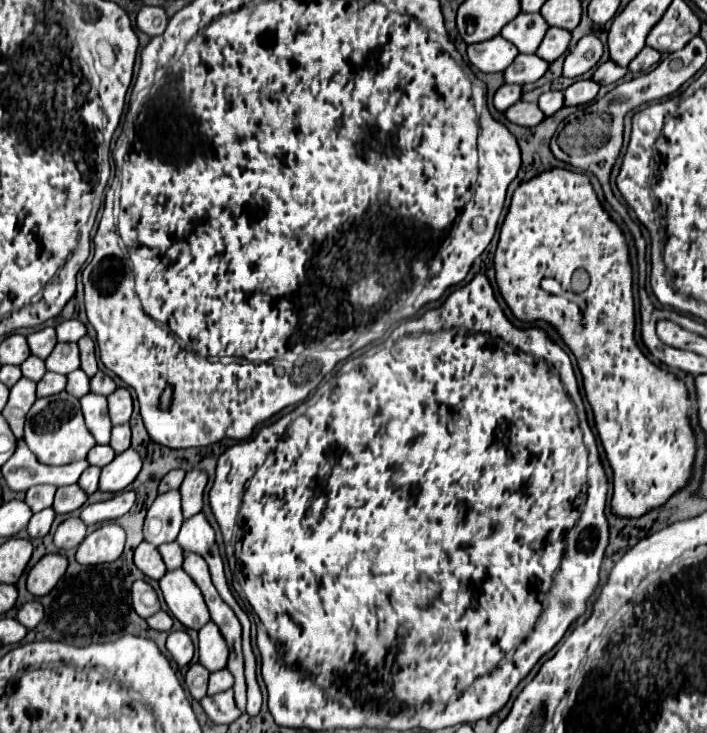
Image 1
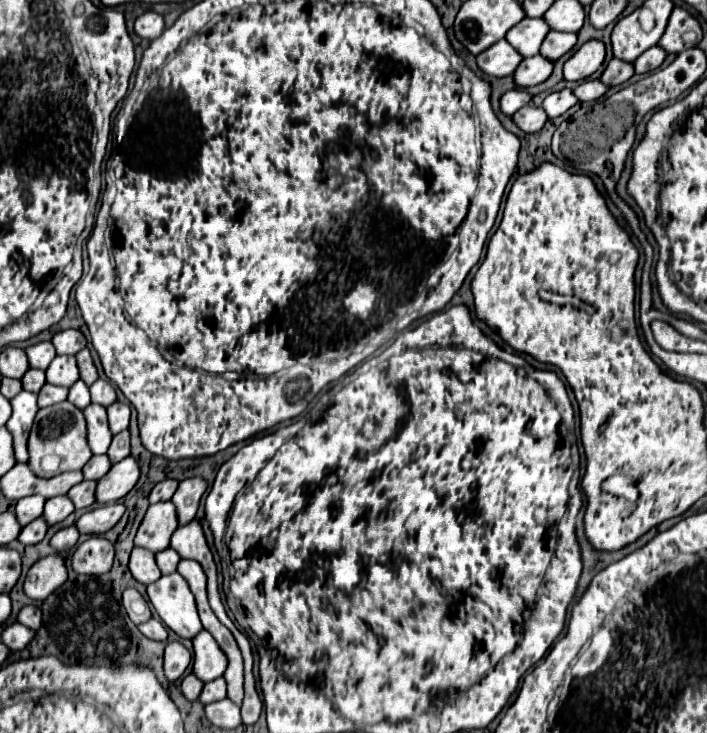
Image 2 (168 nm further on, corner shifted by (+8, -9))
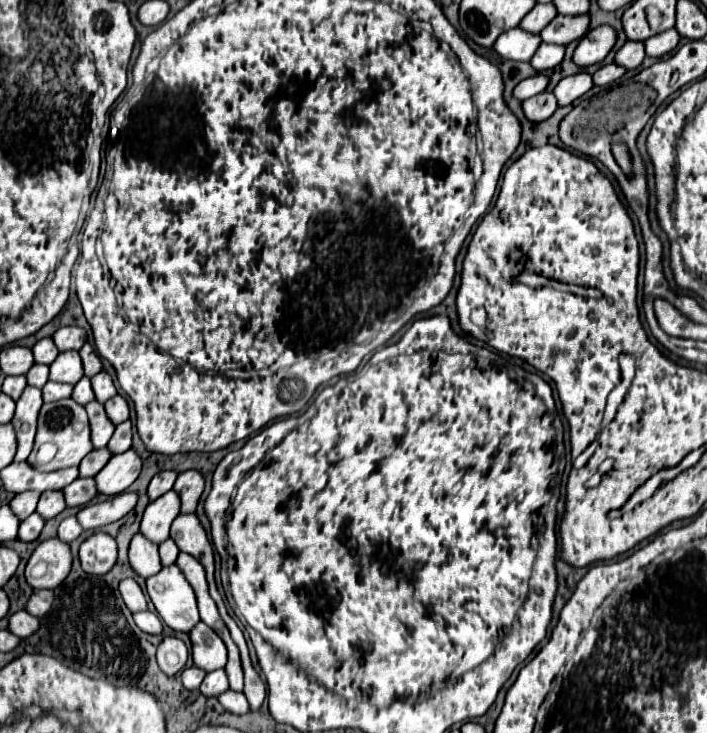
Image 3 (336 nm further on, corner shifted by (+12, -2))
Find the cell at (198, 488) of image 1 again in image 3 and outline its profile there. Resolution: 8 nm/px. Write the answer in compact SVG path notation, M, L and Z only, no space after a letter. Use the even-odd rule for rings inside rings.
M184 471L178 475L174 491L182 499L182 513L194 513L204 493L204 477L198 471Z

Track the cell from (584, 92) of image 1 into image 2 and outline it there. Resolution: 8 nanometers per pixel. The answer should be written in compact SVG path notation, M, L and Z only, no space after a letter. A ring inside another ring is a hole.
M588 80L588 82L582 82L574 88L574 96L580 100L580 102L592 102L592 100L598 100L604 92L608 90L608 86L604 86L602 82L598 80Z

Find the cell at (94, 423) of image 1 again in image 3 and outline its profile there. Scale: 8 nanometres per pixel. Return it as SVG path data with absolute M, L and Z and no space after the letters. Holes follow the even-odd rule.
M90 401L86 405L86 411L88 411L88 417L90 417L90 429L92 429L92 443L94 443L94 449L102 449L108 445L112 433L114 433L114 423L108 419L106 411L104 411L104 405L98 403L98 401Z

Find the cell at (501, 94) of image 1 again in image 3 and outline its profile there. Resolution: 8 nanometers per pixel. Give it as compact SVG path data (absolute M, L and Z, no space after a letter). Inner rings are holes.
M538 73L538 75L534 75L534 77L528 77L528 79L524 79L524 81L520 81L520 83L516 85L514 97L520 99L520 101L530 99L530 97L542 93L542 91L548 87L548 83L550 83L550 77L548 77L546 73Z

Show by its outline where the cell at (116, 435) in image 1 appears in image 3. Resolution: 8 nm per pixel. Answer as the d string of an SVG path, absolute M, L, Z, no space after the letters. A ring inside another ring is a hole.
M124 421L116 427L110 443L108 443L108 449L112 453L124 453L132 447L132 431L130 431L130 421Z

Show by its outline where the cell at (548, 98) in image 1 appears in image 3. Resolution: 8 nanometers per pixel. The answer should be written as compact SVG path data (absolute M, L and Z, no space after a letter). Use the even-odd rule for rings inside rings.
M578 73L578 75L570 75L566 79L562 79L556 89L554 95L558 99L558 105L570 105L574 103L578 97L582 97L584 93L588 93L594 87L592 75L590 73Z

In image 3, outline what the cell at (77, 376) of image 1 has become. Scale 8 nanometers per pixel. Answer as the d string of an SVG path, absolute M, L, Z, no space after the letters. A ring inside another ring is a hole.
M82 377L76 385L74 385L74 393L72 393L72 399L80 405L86 405L90 401L94 401L94 393L92 393L92 385L90 385L90 379L88 377Z

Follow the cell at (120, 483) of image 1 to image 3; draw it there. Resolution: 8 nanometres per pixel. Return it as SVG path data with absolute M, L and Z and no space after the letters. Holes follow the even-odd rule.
M128 449L122 455L114 455L108 465L94 477L98 485L98 493L118 495L126 491L140 475L142 461L134 449Z

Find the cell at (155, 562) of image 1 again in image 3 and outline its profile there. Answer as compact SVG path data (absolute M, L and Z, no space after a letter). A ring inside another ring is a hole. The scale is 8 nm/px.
M142 533L134 535L130 543L130 565L140 577L152 577L162 569L160 557L158 557L158 545L148 541Z

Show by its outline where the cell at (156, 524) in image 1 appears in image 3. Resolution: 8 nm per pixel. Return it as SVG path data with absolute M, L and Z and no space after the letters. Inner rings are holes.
M168 491L166 495L152 501L142 517L140 533L154 543L162 543L170 537L170 525L180 515L180 497L176 491Z

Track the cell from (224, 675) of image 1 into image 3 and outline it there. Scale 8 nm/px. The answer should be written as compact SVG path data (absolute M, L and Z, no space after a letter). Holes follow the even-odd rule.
M216 669L216 671L206 673L206 677L204 677L202 685L200 685L200 691L202 691L206 697L218 697L220 693L228 691L226 671L224 671L224 669Z

